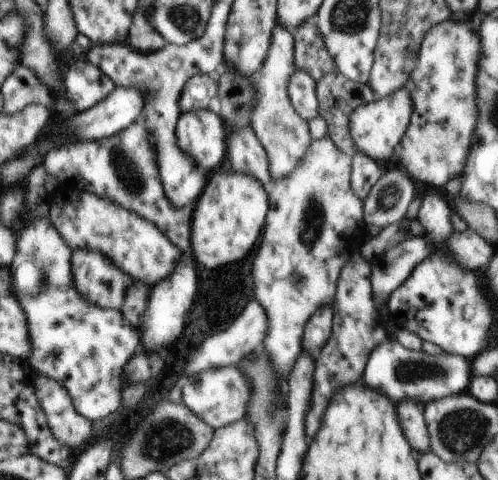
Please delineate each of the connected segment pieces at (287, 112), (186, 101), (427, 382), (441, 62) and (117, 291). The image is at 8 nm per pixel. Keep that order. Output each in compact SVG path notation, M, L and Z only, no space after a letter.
M278 25L273 30L271 45L264 63L264 72L255 88L255 106L251 113L251 126L260 144L266 149L269 158L271 184L292 172L310 146L309 121L304 120L290 100L287 84L290 75L296 70L293 55L293 30Z
M197 74L189 78L180 95L181 112L208 109L215 105L217 84L215 75Z
M388 339L377 346L368 360L362 380L368 388L386 394L390 400L414 399L426 404L459 392L464 392L472 377L471 360L460 355L444 353L430 355L424 351L405 348L398 341Z
M471 17L468 21L455 21L452 18L447 18L440 24L435 24L428 32L424 35L423 41L421 42L420 50L418 51L417 61L415 69L411 72L410 78L414 82L414 89L410 92L413 100L413 113L411 114L410 124L406 134L402 137L402 140L397 148L397 154L395 157L397 161L407 170L408 176L414 179L416 182L422 182L422 184L428 184L432 188L434 186L444 186L448 180L456 178L462 174L465 164L468 160L468 155L471 149L473 137L475 136L475 130L477 127L477 118L479 117L479 108L477 104L477 84L476 84L476 72L479 72L478 58L480 58L480 36L478 32L470 26Z
M78 249L72 253L73 285L90 304L103 309L121 310L125 292L135 281L124 274L108 257Z

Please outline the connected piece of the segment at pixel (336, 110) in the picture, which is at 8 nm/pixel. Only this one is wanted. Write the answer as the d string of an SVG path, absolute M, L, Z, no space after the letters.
M335 68L332 72L317 80L317 97L319 100L319 116L328 125L327 135L332 139L332 142L336 143L336 146L339 146L341 151L352 156L356 150L351 139L349 120L351 114L360 105L376 100L369 83L354 82Z

